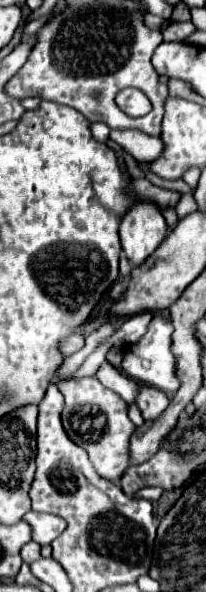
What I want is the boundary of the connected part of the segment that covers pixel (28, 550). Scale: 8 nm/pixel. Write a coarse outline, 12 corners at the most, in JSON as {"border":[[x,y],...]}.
{"border":[[29,542],[21,548],[23,562],[31,564],[41,558],[37,542]]}

